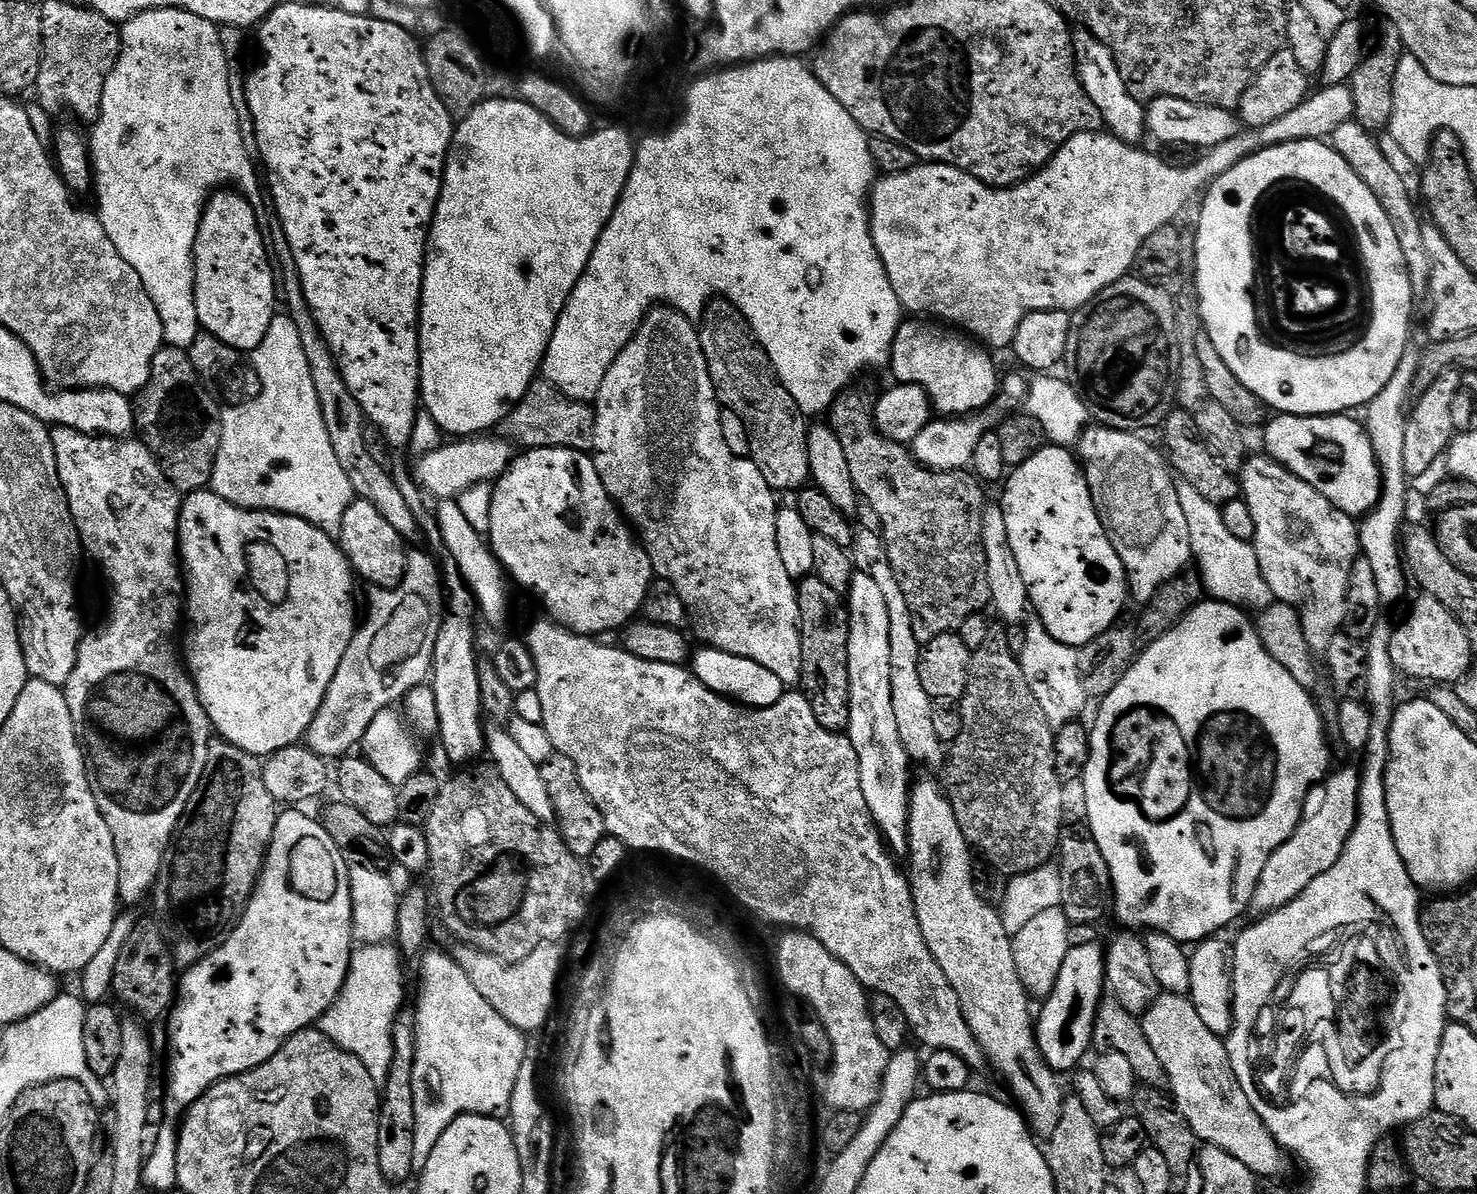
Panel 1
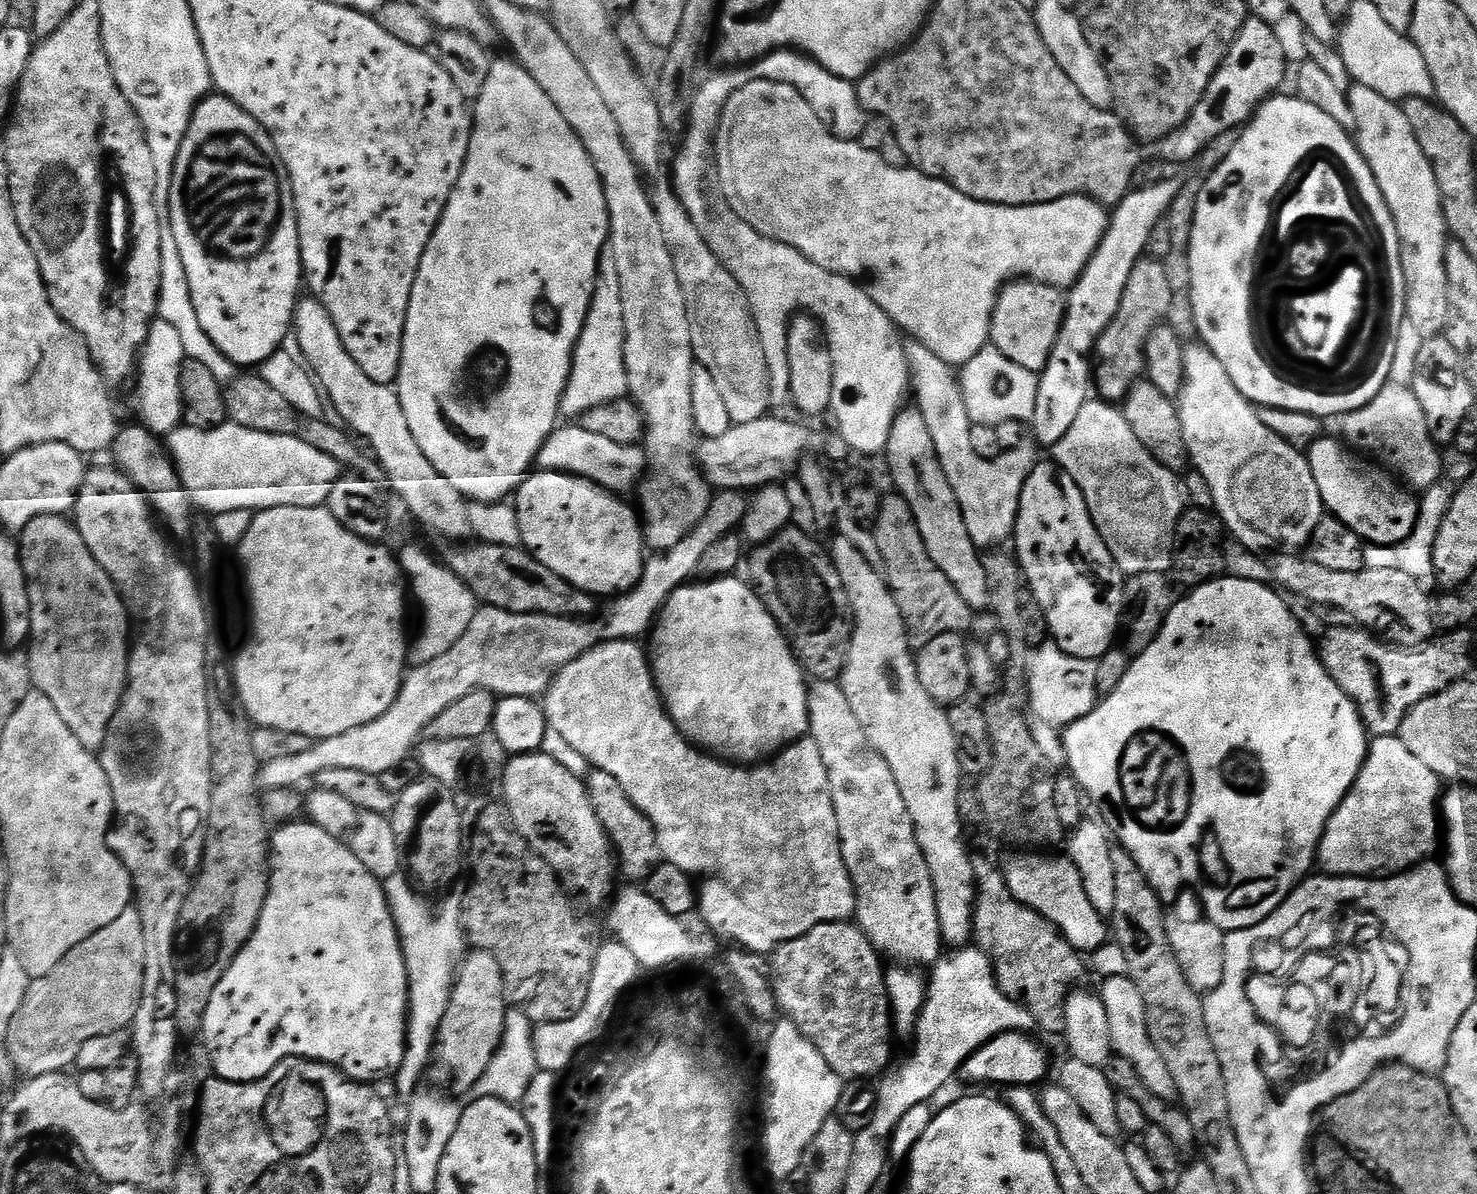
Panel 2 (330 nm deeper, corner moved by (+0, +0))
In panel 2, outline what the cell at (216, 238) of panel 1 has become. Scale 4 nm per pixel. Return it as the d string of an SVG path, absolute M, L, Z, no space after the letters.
M209 94L200 101L196 113L192 115L190 126L186 130L186 138L182 138L182 146L178 150L178 158L172 175L170 186L170 218L167 224L174 230L174 239L178 242L178 254L182 258L182 266L186 266L186 282L190 282L190 298L194 302L194 310L198 314L198 322L202 322L202 330L210 334L210 342L226 354L237 366L244 364L263 365L265 360L281 351L284 339L289 339L294 328L296 306L301 299L304 267L300 257L300 239L298 238L298 218L292 197L292 187L286 166L274 146L268 131L262 127L242 106L235 104L230 98L219 94Z

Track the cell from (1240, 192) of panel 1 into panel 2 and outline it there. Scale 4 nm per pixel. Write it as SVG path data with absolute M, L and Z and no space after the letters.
M1277 94L1271 100L1264 101L1255 116L1243 125L1240 139L1230 151L1226 160L1212 173L1206 176L1205 184L1201 186L1196 196L1196 213L1192 216L1192 237L1186 240L1190 264L1191 295L1194 308L1194 320L1197 322L1199 339L1205 348L1209 348L1226 366L1226 374L1238 386L1238 390L1249 402L1256 406L1266 408L1281 408L1282 410L1298 410L1302 414L1314 414L1321 418L1337 416L1343 418L1348 413L1366 406L1389 383L1392 371L1388 369L1388 359L1382 358L1380 372L1372 375L1372 380L1364 383L1364 388L1352 392L1352 396L1312 396L1312 392L1300 392L1300 388L1288 388L1281 380L1276 380L1273 372L1264 368L1264 360L1256 356L1256 348L1252 348L1252 336L1248 336L1248 284L1252 281L1252 252L1256 252L1256 244L1260 240L1260 232L1264 232L1264 220L1268 220L1268 200L1276 193L1276 188L1284 184L1284 176L1292 172L1292 164L1308 152L1308 148L1327 146L1336 148L1340 156L1344 156L1344 164L1356 176L1356 184L1360 184L1360 192L1364 192L1364 200L1368 200L1368 208L1372 208L1372 216L1376 224L1380 224L1380 233L1384 240L1388 240L1388 260L1390 261L1390 274L1392 284L1396 284L1396 312L1400 308L1406 311L1406 274L1402 274L1402 258L1400 257L1400 243L1398 242L1398 226L1394 226L1394 214L1390 214L1390 206L1386 206L1386 198L1382 190L1378 190L1378 182L1374 182L1374 174L1366 162L1366 158L1356 148L1355 139L1350 135L1349 129L1338 126L1330 114L1322 114L1318 106L1300 99L1299 95L1284 96Z

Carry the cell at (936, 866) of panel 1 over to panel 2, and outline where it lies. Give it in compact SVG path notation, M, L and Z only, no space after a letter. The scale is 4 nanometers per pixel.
M837 535L835 539L830 544L830 555L836 563L838 578L842 578L842 586L846 586L854 621L848 660L838 683L844 689L858 722L862 722L868 745L878 750L878 754L886 758L886 766L894 770L894 782L898 782L898 790L902 790L902 799L906 801L906 810L910 810L918 846L922 846L926 866L932 875L940 939L945 945L952 944L948 946L953 949L962 948L973 939L972 908L976 905L976 879L972 869L973 857L968 856L970 848L959 818L958 794L962 787L962 773L958 762L958 746L954 742L954 730L950 730L947 711L941 704L934 702L934 698L926 694L922 682L918 682L916 661L908 645L907 626L885 573L873 566L849 538Z

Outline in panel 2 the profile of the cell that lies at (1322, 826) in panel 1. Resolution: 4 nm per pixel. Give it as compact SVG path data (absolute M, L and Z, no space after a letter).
M1399 735L1395 736L1378 736L1369 743L1368 757L1364 760L1362 770L1358 774L1358 778L1354 782L1354 786L1346 794L1346 798L1338 806L1338 810L1334 810L1334 814L1330 818L1330 822L1326 826L1324 836L1320 839L1320 851L1318 853L1318 864L1327 875L1330 876L1363 876L1365 878L1380 878L1385 874L1395 874L1397 872L1406 872L1410 868L1423 864L1426 858L1435 857L1437 854L1436 847L1442 844L1442 816L1438 809L1442 804L1442 781L1439 776L1434 774L1434 770L1430 770L1430 766L1424 765L1413 752L1406 746L1406 742L1402 742Z

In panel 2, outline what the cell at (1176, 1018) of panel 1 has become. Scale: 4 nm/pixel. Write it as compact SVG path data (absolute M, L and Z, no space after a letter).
M1128 975L1104 980L1101 985L1101 988L1098 988L1098 995L1106 1006L1106 1018L1110 1021L1113 1053L1126 1058L1126 1062L1130 1062L1130 1066L1138 1070L1138 1078L1142 1078L1142 1082L1146 1082L1147 1088L1158 1094L1158 1098L1169 1102L1175 1101L1176 1083L1174 1078L1170 1078L1170 1070L1166 1067L1166 1062L1162 1062L1162 1054L1158 1054L1150 1038L1150 1030L1146 1026L1146 1006L1142 1006L1142 994L1138 994L1138 986L1134 986Z

